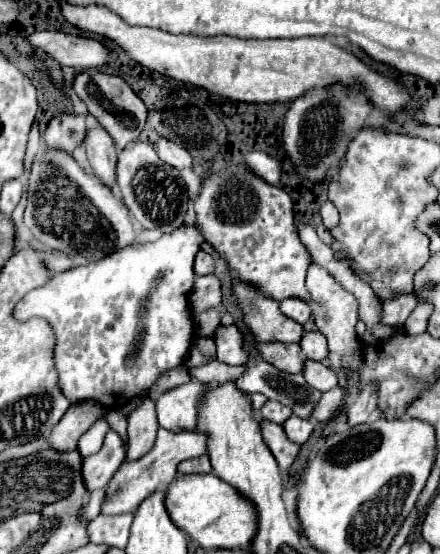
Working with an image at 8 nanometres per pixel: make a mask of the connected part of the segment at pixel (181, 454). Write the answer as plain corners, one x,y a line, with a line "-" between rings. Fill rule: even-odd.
160,428
158,432
158,440
154,442
154,448
144,454
142,458
134,460
134,462
124,462
118,472
112,476
112,480
106,486
106,498
102,502
102,514
110,514
110,516
118,516
118,514
132,514
136,512
136,508
156,490
164,488
164,484
168,484
174,476
176,476
176,466
182,460
188,458
196,458
208,454
208,434
204,436
202,432
166,432
164,428

